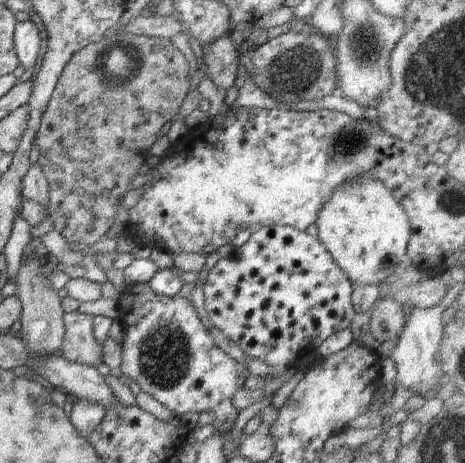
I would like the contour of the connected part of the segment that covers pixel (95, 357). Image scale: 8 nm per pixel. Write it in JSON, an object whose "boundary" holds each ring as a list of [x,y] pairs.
{"boundary":[[[78,311],[64,313],[64,339],[61,356],[70,363],[92,366],[100,365],[103,347],[94,335],[93,316]]]}

